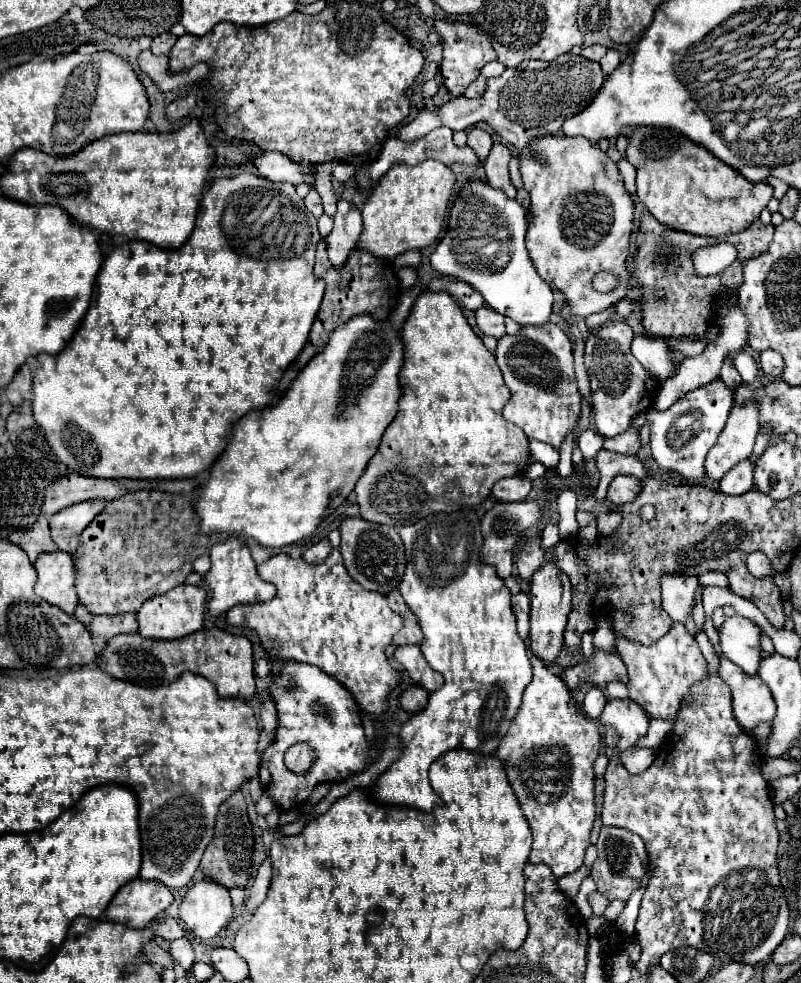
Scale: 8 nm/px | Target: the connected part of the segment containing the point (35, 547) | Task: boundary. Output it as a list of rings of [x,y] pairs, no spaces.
[[[38,518],[32,526],[12,532],[10,534],[10,542],[18,544],[22,550],[28,552],[28,558],[34,562],[36,556],[40,552],[54,552],[56,544],[50,538],[50,530],[48,530],[48,520],[46,518]]]

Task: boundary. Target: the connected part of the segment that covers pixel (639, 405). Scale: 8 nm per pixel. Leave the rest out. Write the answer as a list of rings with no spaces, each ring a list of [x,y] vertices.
[[[616,320],[610,326],[604,326],[596,332],[592,332],[586,340],[586,352],[584,352],[584,366],[590,376],[592,386],[592,406],[594,406],[594,420],[596,420],[596,432],[604,438],[614,438],[628,430],[632,416],[642,412],[644,398],[650,396],[650,406],[654,404],[656,396],[656,380],[648,376],[648,372],[638,364],[638,360],[630,352],[634,332],[632,328]]]

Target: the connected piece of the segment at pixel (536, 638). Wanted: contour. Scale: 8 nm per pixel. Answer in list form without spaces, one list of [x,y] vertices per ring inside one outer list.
[[[546,562],[532,576],[530,600],[532,600],[530,648],[540,660],[550,664],[560,654],[560,648],[564,644],[564,628],[566,628],[566,622],[568,622],[568,614],[572,610],[572,588],[570,588],[568,576],[560,568],[556,568],[554,562]]]

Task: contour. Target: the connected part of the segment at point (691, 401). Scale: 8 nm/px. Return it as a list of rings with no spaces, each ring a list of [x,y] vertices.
[[[714,380],[689,392],[668,410],[652,410],[646,418],[650,424],[650,448],[658,466],[662,470],[678,472],[686,482],[704,478],[706,454],[714,446],[718,434],[722,432],[732,404],[732,392],[724,386],[722,380]]]

